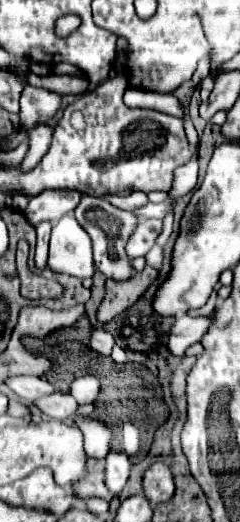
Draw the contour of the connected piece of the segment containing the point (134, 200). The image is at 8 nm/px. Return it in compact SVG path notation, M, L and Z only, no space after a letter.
M139 191L131 193L131 195L127 195L127 197L121 197L121 195L111 195L111 197L109 197L109 195L105 195L105 199L107 199L111 205L115 205L115 207L119 207L119 209L127 209L127 211L131 211L131 209L135 209L135 207L147 203L147 195L145 195L145 193L139 193Z

